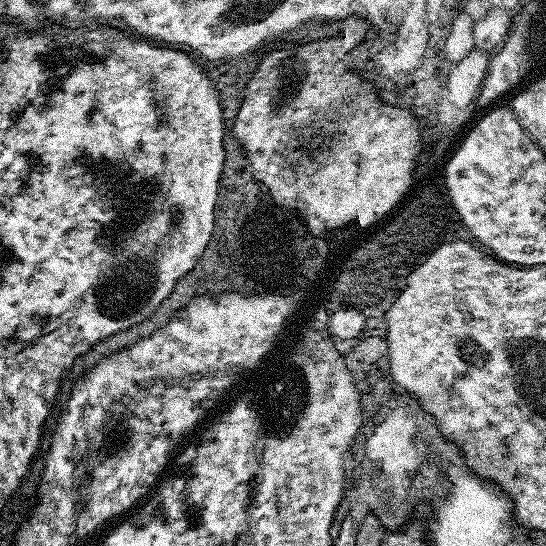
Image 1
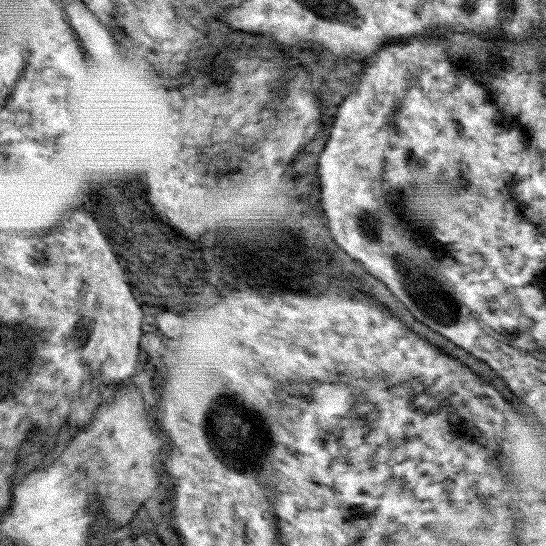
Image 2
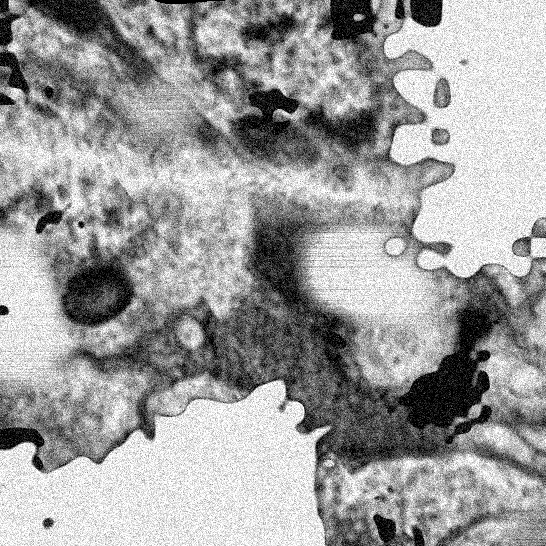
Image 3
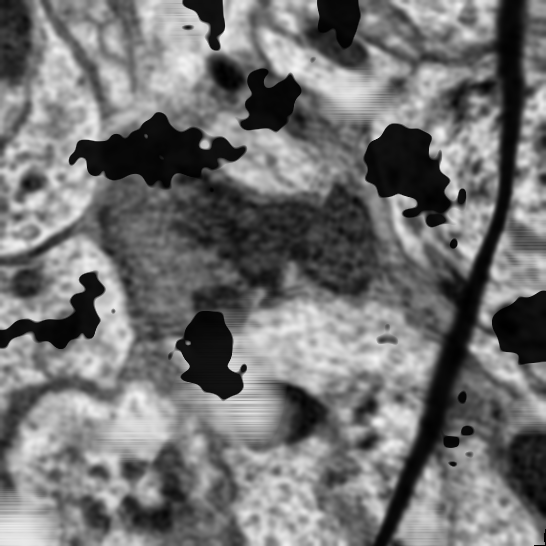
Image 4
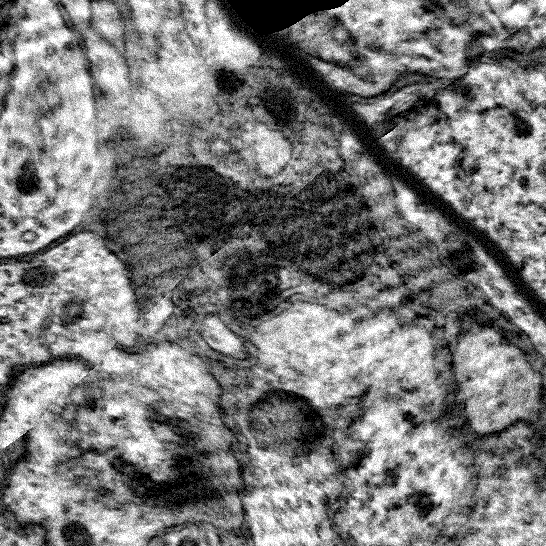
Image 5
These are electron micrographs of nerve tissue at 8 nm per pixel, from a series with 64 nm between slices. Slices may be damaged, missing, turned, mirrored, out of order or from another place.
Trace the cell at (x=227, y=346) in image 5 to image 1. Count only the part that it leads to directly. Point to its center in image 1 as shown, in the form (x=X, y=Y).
(x=346, y=323)

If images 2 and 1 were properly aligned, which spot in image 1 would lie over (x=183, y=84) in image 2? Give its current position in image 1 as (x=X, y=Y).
(x=379, y=109)

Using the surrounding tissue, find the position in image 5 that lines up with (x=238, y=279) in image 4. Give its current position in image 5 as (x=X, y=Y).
(x=265, y=251)

